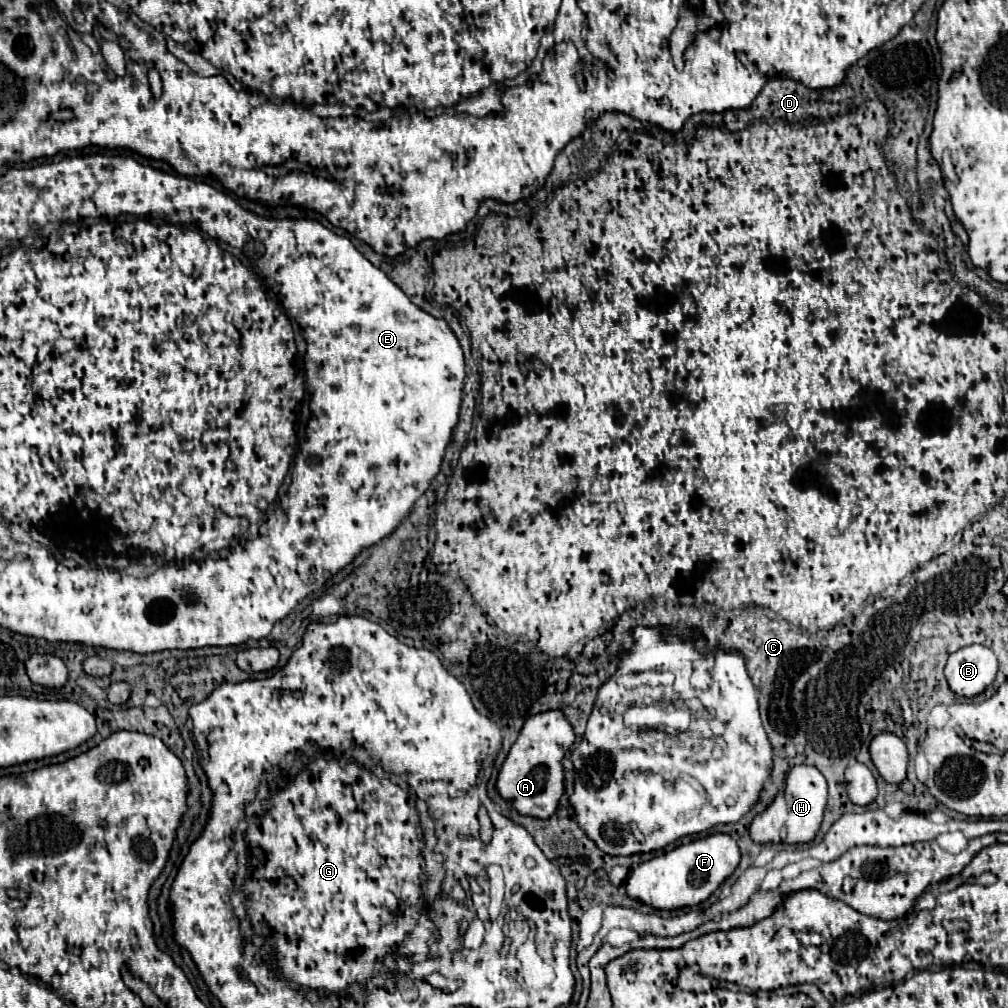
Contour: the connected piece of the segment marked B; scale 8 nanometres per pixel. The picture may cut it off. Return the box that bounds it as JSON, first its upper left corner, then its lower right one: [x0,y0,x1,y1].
[944,644,996,698]

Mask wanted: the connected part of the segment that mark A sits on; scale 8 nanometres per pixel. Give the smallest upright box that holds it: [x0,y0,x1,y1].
[496,710,576,818]

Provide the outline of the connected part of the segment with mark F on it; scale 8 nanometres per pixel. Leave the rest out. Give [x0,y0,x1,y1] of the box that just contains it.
[626,834,740,910]

